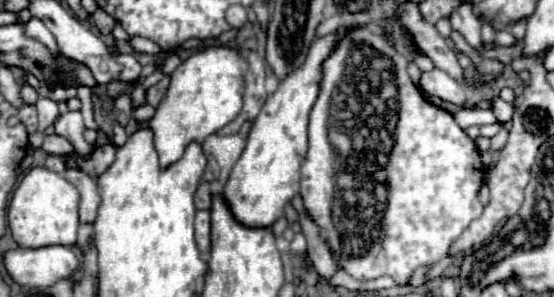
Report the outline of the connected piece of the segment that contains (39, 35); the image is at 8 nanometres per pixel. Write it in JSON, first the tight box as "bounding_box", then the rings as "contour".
{"bounding_box":[26,18,60,60],"contour":[[[32,18],[32,20],[26,24],[26,30],[28,30],[28,36],[30,36],[30,38],[38,40],[40,44],[44,44],[44,46],[50,50],[50,56],[52,56],[54,60],[60,58],[60,54],[58,54],[58,44],[56,44],[52,32],[50,32],[38,18]]]}

